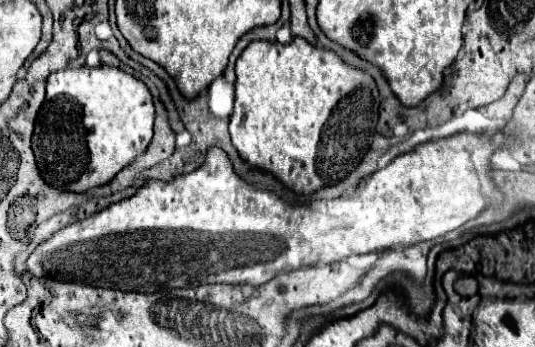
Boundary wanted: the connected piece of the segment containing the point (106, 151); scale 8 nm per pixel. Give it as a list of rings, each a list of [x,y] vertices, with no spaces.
[[[102,64],[96,68],[80,66],[52,72],[48,76],[46,102],[40,108],[32,136],[32,148],[36,152],[36,160],[44,178],[52,186],[72,192],[86,192],[88,188],[110,182],[124,166],[128,166],[138,154],[148,148],[152,140],[154,114],[156,108],[148,86],[120,68]]]

